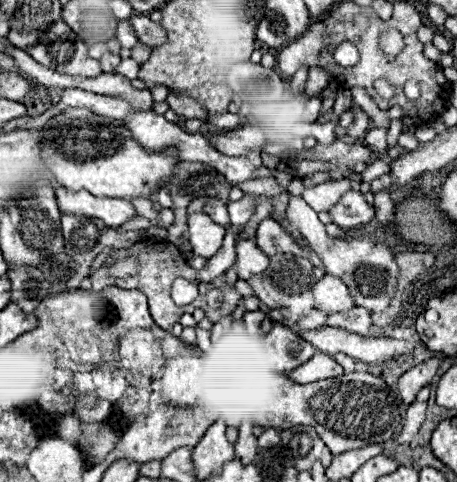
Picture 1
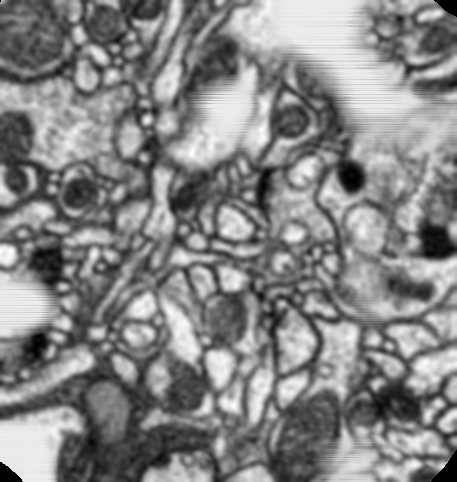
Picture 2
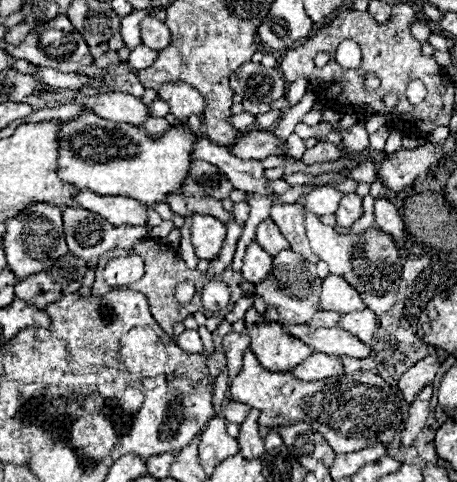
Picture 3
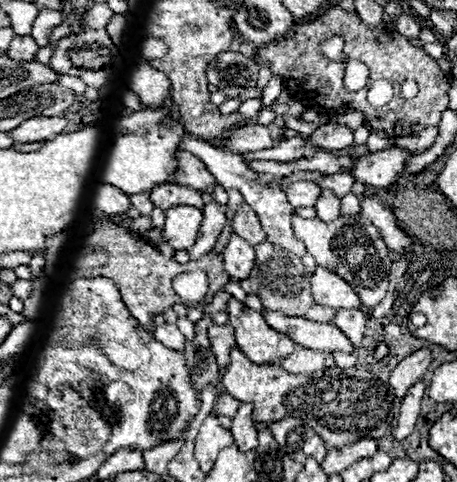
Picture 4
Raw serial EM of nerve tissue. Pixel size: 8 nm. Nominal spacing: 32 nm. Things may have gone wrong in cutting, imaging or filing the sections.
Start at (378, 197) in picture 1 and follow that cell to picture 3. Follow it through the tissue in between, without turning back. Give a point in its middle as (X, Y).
(387, 218)

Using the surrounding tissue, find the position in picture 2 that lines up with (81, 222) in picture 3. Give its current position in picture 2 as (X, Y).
(285, 109)

